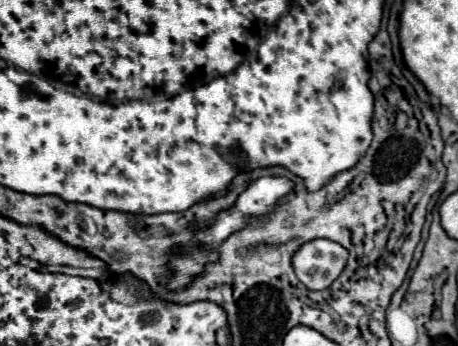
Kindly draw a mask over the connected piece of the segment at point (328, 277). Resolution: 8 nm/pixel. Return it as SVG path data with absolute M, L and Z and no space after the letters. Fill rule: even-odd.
M316 238L302 244L292 256L292 268L308 290L328 288L346 268L348 250L338 242Z

